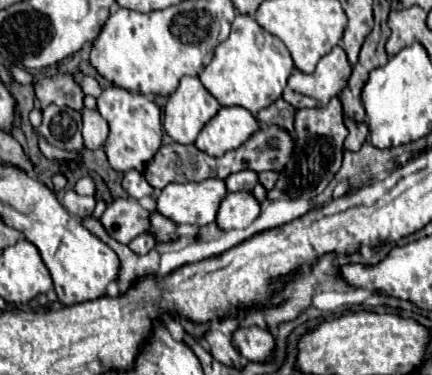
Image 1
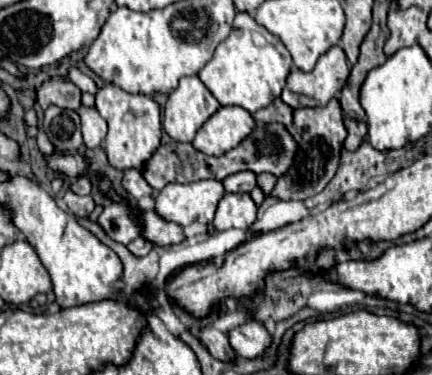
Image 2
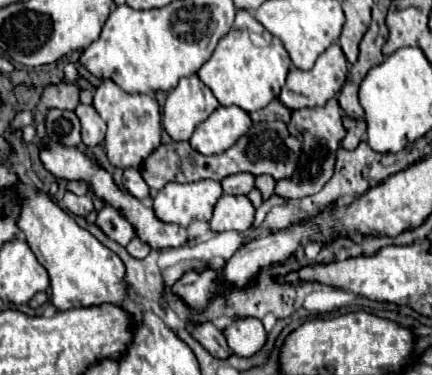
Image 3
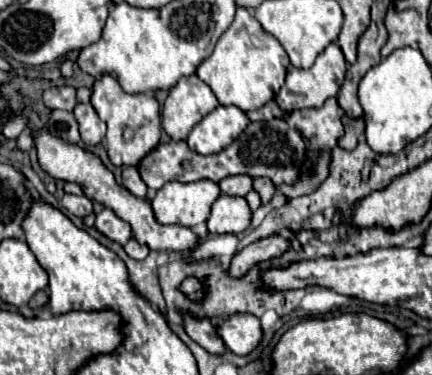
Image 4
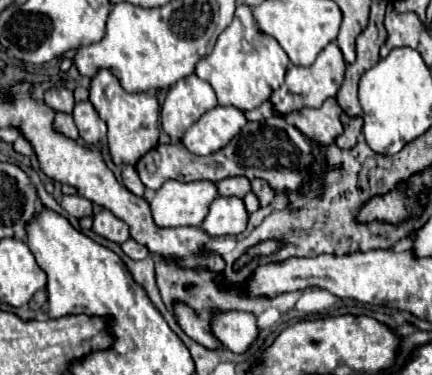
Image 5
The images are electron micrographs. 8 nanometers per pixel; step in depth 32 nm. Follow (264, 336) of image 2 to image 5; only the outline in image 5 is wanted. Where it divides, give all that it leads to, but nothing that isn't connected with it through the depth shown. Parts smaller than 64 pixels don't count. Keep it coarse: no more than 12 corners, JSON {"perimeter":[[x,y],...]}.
{"perimeter":[[214,312],[212,332],[244,354],[258,338],[256,316]]}

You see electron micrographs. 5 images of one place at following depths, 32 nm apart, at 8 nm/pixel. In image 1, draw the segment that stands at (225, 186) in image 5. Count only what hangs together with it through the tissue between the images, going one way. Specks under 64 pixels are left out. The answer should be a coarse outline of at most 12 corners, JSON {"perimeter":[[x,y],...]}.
{"perimeter":[[252,170],[226,178],[228,192],[250,192],[258,182]]}

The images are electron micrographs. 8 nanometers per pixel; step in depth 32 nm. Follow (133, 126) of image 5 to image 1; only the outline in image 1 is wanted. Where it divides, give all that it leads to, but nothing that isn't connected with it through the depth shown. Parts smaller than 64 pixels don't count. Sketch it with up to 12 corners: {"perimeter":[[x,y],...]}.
{"perimeter":[[110,86],[98,110],[116,172],[144,172],[162,144],[160,108]]}

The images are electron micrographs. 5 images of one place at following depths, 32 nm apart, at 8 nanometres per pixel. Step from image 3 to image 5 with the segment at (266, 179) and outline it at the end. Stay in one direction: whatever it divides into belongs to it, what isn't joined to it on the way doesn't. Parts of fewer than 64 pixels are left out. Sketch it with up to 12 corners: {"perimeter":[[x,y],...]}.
{"perimeter":[[254,180],[252,192],[260,206],[268,206],[274,190],[266,180]]}

